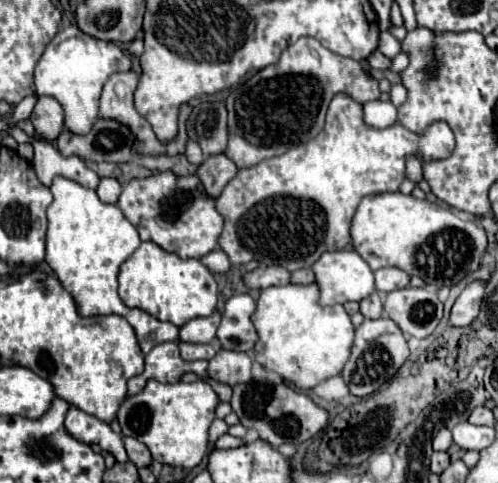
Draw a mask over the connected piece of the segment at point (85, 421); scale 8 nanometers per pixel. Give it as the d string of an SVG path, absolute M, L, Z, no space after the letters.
M71 407L67 417L65 417L65 427L75 439L79 439L87 445L97 443L103 451L109 451L119 463L127 463L123 437L119 433L115 433L109 427L109 423L99 421L97 417L87 415L87 413Z

